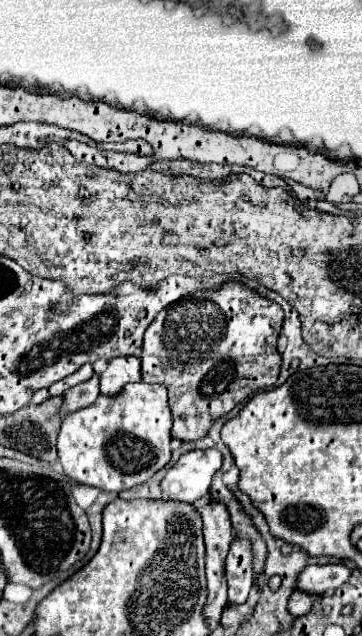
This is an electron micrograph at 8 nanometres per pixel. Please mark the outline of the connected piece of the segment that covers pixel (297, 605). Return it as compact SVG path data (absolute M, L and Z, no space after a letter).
M293 592L291 600L287 604L287 610L291 610L291 616L303 616L309 612L311 604L313 604L313 596L307 596L305 592Z

